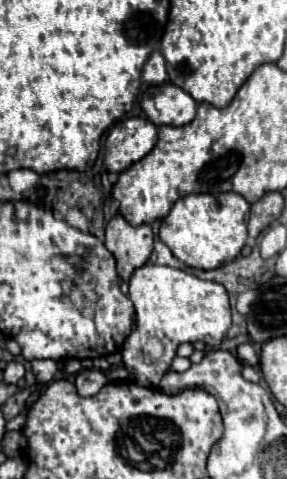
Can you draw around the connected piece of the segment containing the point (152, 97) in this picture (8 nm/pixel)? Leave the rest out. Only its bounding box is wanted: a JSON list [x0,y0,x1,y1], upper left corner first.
[142,83,196,125]

